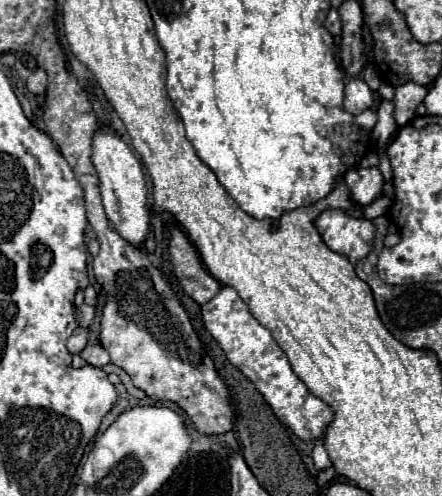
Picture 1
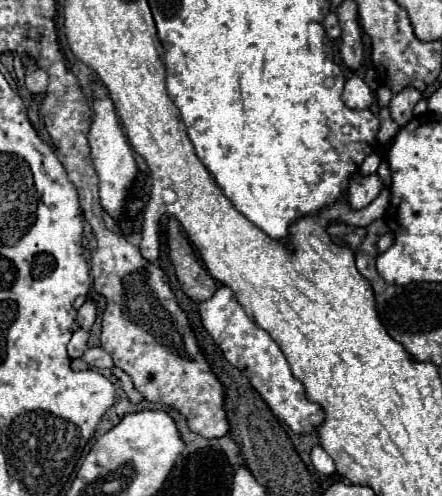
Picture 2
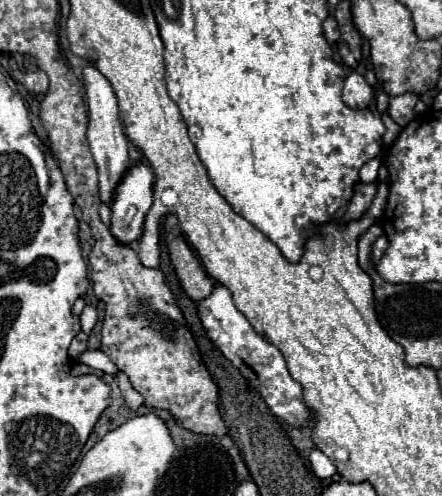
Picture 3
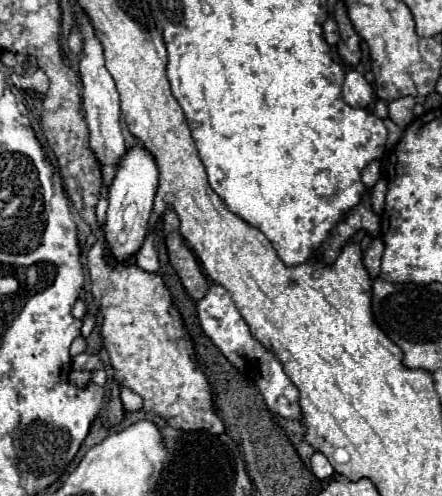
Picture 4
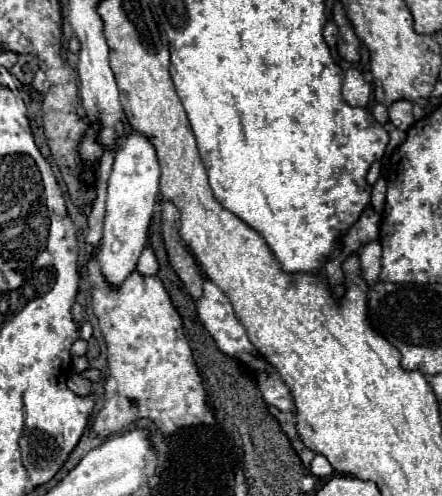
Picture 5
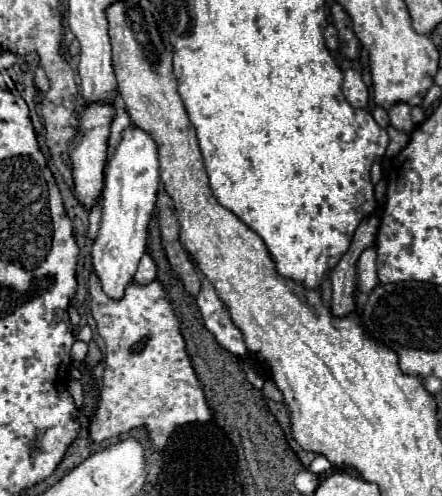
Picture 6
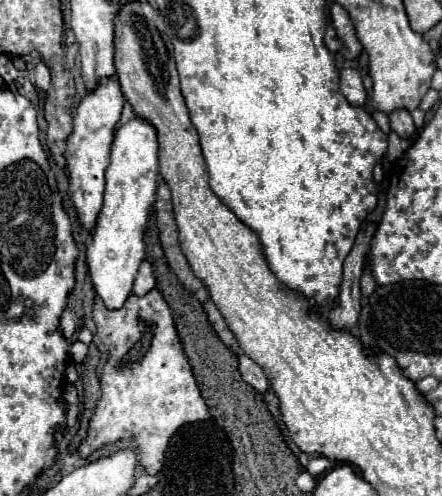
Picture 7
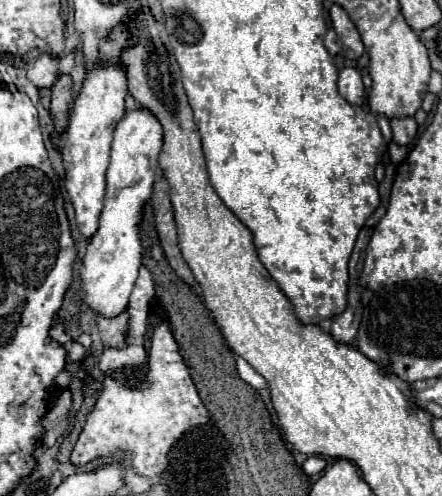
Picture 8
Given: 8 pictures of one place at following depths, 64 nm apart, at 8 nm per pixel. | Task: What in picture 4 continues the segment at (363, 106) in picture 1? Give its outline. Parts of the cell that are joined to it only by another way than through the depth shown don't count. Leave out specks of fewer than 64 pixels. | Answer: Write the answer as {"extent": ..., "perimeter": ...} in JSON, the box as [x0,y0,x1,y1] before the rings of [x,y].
{"extent":[342,70,374,108],"perimeter":[[[350,70],[346,74],[344,86],[342,86],[342,98],[346,104],[350,104],[352,108],[366,108],[370,104],[370,100],[374,98],[374,90],[372,86],[364,80],[364,76],[356,70]]]}

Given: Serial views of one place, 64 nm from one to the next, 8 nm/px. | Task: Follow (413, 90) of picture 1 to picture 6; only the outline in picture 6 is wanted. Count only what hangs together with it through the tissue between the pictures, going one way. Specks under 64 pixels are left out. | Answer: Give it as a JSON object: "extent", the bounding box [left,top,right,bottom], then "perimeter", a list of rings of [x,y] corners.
{"extent":[388,104,414,134],"perimeter":[[[394,104],[388,110],[388,116],[390,116],[390,124],[396,130],[402,130],[406,134],[410,134],[414,130],[414,122],[410,118],[410,106],[408,104]]]}

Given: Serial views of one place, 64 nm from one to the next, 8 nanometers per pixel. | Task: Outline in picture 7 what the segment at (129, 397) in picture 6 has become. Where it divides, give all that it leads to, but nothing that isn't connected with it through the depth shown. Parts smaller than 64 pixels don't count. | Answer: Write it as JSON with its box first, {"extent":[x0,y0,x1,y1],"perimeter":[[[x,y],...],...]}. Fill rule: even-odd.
{"extent":[80,288,208,474],"perimeter":[[[152,288],[152,292],[144,296],[130,294],[122,308],[110,310],[102,304],[102,300],[94,298],[94,322],[98,328],[98,336],[108,348],[108,362],[102,368],[100,384],[102,398],[96,406],[96,414],[90,420],[88,436],[80,444],[80,456],[88,458],[94,450],[104,444],[116,442],[120,438],[132,438],[138,444],[140,464],[156,474],[162,468],[166,446],[172,434],[190,422],[200,422],[208,418],[208,406],[200,394],[188,358],[184,356],[172,312],[160,292]],[[154,326],[154,338],[148,352],[140,362],[126,362],[126,354],[130,348],[142,338],[142,334]]]}

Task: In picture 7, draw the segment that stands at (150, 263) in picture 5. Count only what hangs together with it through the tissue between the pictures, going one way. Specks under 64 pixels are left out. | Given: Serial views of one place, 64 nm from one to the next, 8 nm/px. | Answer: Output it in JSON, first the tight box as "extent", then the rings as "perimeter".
{"extent":[134,260,154,294],"perimeter":[[[144,260],[142,264],[140,264],[140,270],[138,270],[138,274],[136,276],[136,282],[134,282],[134,294],[146,294],[148,290],[152,290],[154,288],[154,272],[152,272],[152,266],[150,266],[150,262],[148,260]]]}

